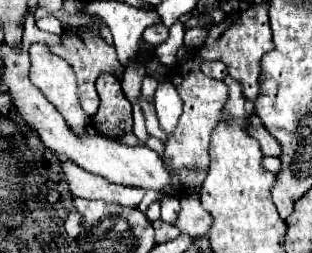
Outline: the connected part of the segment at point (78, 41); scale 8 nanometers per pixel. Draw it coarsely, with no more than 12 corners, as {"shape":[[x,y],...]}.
{"shape":[[66,29],[54,55],[78,77],[82,109],[100,104],[94,81],[112,73],[122,81],[116,49],[88,29]]}

